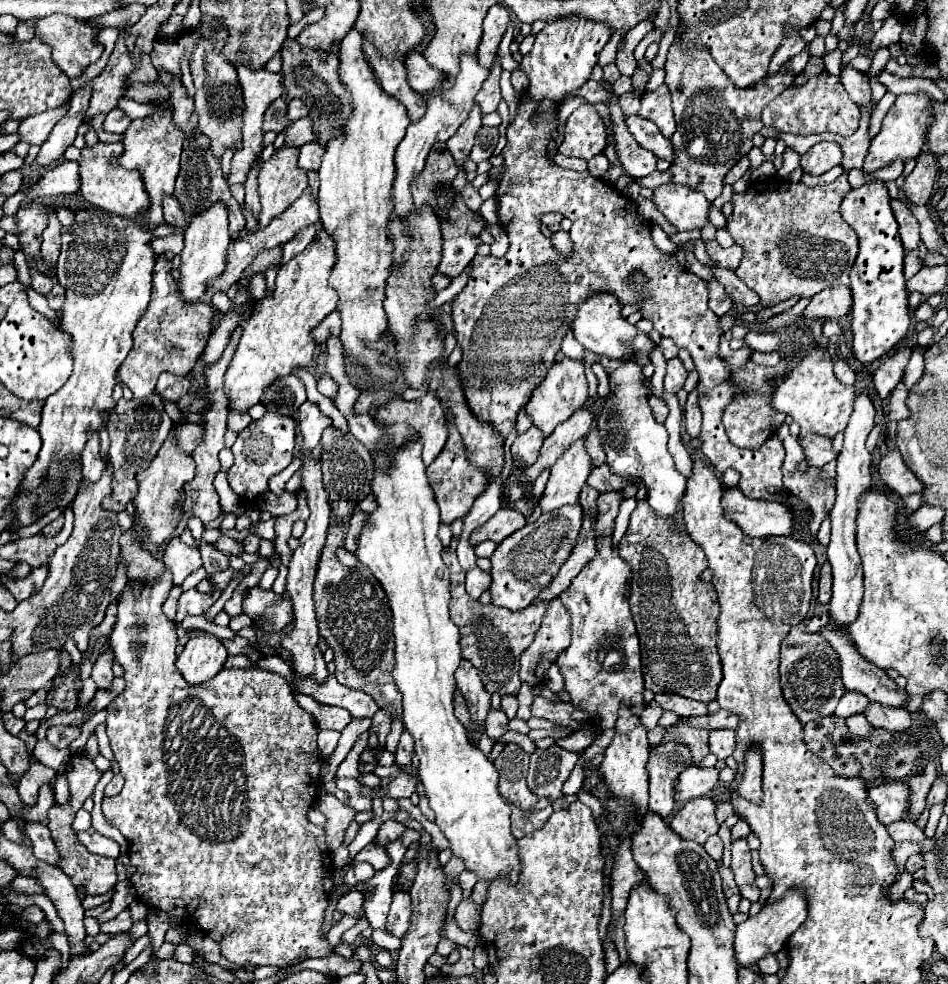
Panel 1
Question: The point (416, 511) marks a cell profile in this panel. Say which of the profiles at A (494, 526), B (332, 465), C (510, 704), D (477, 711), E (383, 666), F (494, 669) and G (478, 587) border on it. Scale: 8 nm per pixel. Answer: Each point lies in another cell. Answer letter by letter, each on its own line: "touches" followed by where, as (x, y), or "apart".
A: apart
B: touches (373, 474)
C: apart
D: touches (454, 675)
E: touches (393, 632)
F: touches (449, 603)
G: apart

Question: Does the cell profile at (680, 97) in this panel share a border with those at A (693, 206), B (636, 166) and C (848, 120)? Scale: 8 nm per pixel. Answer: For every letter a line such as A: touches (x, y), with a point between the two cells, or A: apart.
A: touches (687, 186)
B: touches (648, 174)
C: touches (770, 101)

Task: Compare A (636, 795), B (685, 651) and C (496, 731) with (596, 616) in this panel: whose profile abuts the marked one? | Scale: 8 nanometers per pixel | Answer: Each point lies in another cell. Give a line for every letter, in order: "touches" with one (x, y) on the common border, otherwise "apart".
A: touches (618, 710)
B: touches (631, 614)
C: apart

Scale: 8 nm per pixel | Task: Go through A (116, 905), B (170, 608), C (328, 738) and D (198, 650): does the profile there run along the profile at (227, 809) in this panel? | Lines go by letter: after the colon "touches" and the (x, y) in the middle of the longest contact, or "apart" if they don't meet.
A: touches (132, 888)
B: touches (164, 602)
C: touches (317, 744)
D: touches (191, 683)

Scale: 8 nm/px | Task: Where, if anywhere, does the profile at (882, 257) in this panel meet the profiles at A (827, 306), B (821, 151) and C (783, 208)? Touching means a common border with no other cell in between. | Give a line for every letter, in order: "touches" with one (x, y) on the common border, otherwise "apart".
A: touches (851, 298)
B: apart
C: touches (853, 230)

